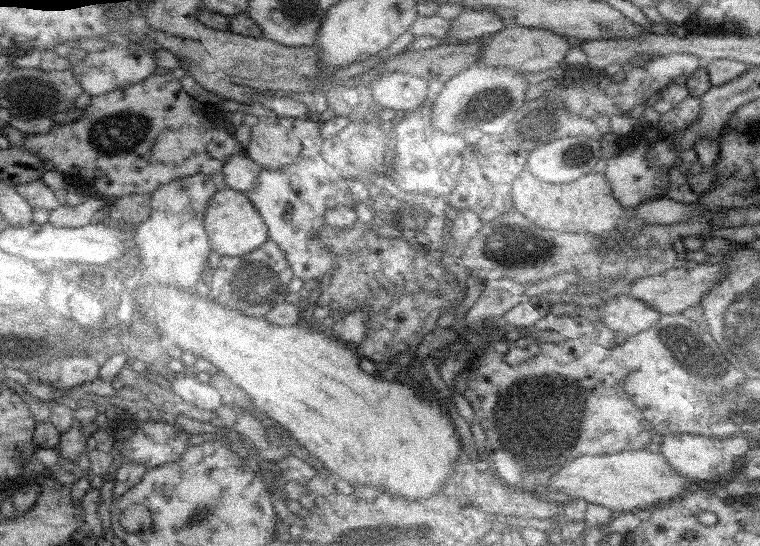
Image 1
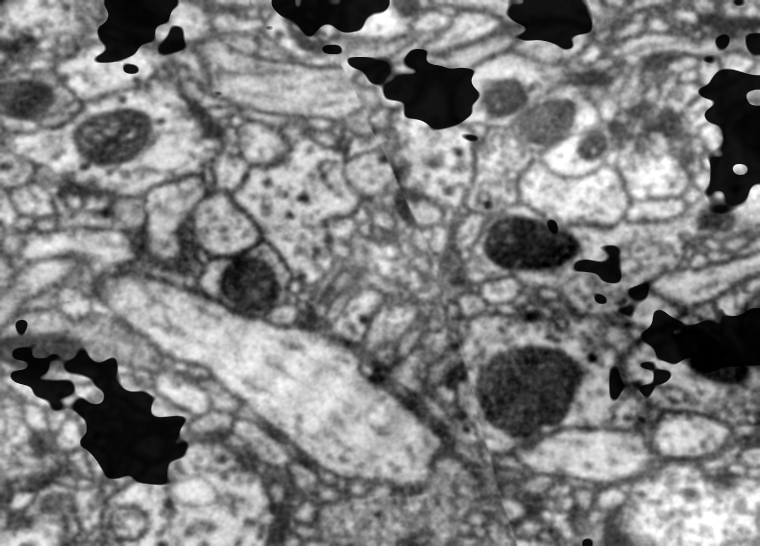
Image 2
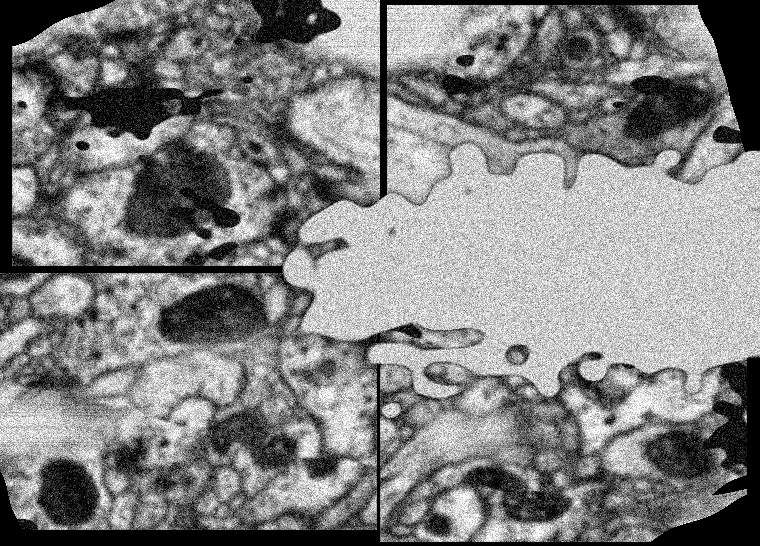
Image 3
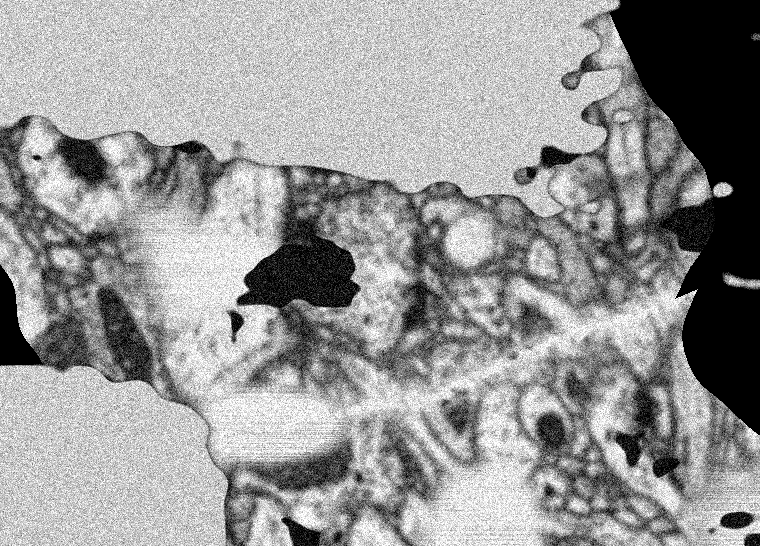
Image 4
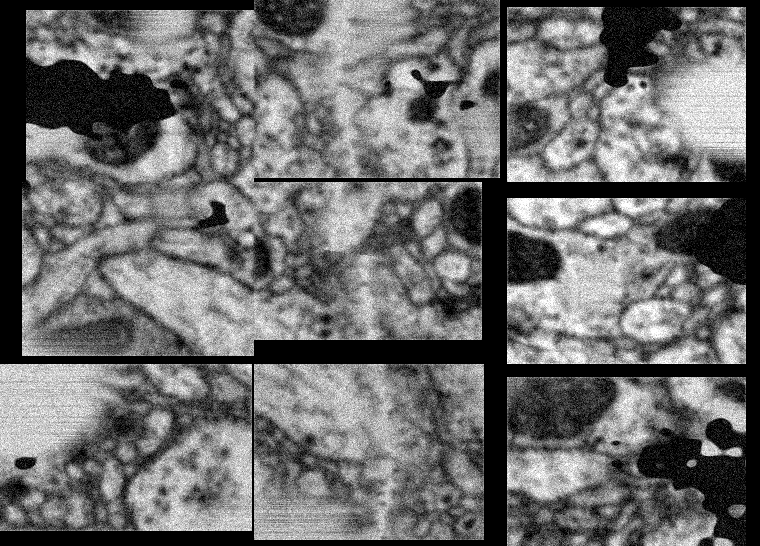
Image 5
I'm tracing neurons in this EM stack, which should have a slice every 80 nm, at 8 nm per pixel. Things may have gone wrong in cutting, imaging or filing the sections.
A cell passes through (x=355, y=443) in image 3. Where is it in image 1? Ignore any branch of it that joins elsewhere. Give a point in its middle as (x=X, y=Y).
(x=429, y=160)

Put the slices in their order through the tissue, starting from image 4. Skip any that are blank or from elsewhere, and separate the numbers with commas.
4, 1, 2, 3, 5

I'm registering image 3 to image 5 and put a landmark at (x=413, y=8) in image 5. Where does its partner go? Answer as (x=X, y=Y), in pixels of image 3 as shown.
(x=411, y=521)

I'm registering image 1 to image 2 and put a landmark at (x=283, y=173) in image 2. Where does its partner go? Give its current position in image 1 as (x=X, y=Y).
(x=290, y=170)

